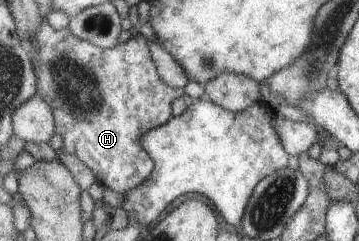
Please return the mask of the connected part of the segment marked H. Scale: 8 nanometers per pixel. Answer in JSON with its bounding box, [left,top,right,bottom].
[25,17,184,195]

